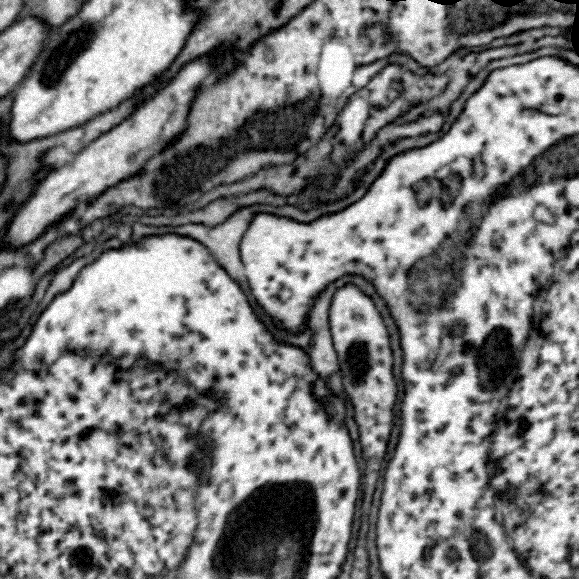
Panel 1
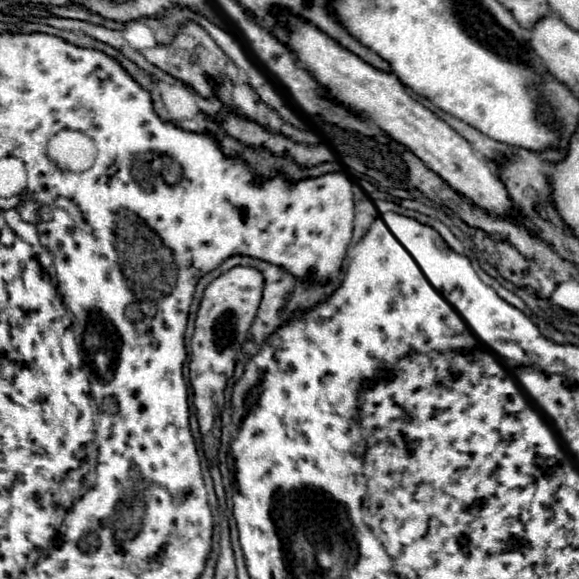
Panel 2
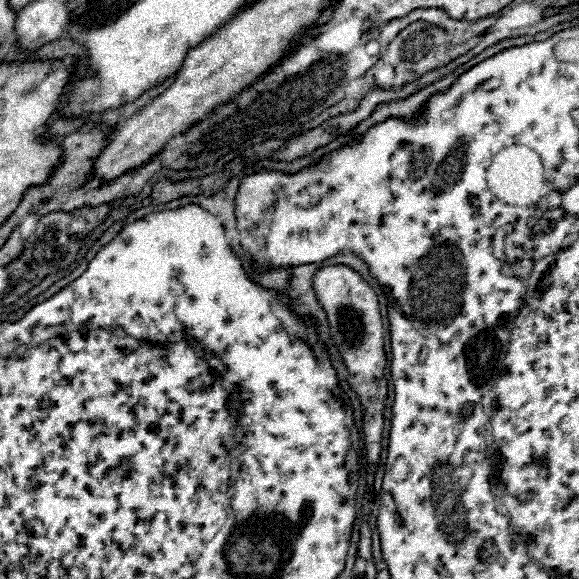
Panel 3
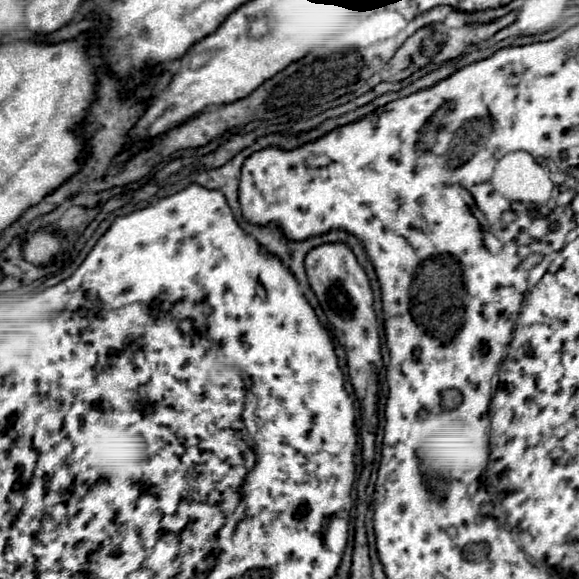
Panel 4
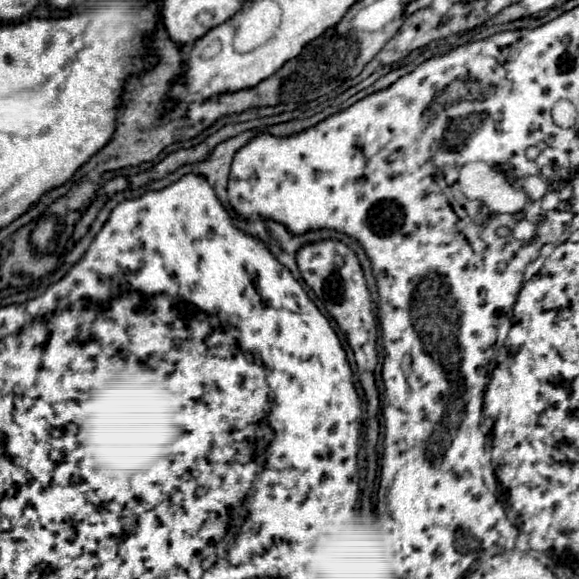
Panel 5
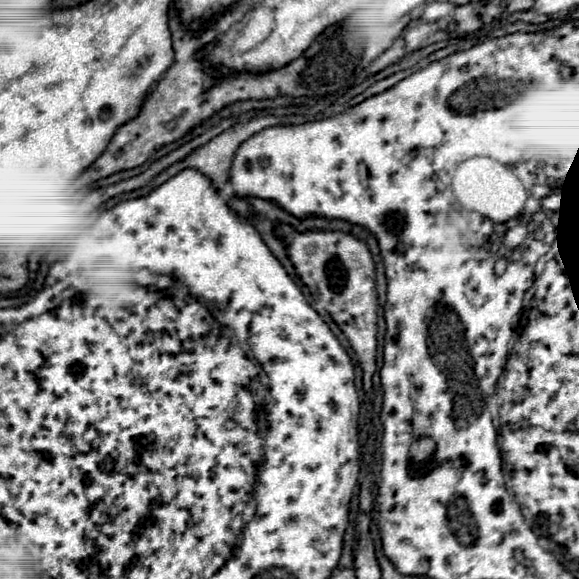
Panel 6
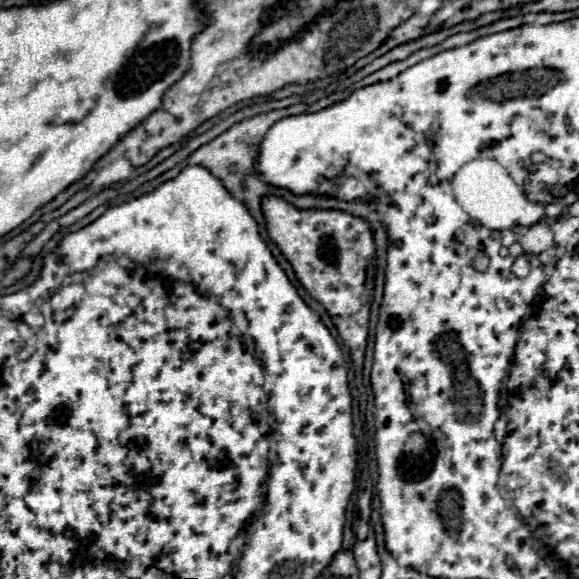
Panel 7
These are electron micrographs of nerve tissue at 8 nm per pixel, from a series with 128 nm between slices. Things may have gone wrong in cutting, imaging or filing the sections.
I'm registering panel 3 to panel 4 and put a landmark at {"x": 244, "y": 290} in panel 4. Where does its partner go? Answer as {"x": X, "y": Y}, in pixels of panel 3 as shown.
{"x": 241, "y": 296}

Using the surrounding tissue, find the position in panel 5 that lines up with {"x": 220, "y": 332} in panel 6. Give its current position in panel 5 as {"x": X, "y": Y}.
{"x": 237, "y": 334}

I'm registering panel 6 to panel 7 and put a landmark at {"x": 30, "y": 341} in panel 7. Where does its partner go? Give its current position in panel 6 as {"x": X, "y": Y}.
{"x": 30, "y": 346}

